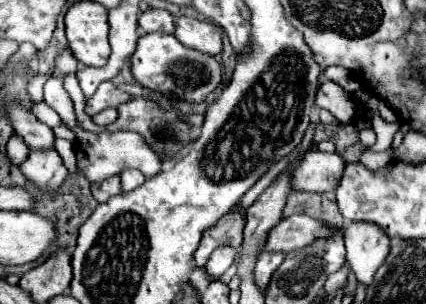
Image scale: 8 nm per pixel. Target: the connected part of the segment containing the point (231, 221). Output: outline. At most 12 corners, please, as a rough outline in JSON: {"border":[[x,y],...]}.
{"border":[[236,205],[204,231],[194,253],[204,267],[220,245],[240,249],[246,211]]}

